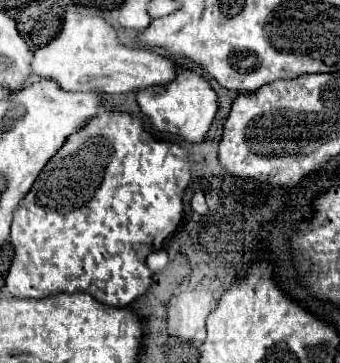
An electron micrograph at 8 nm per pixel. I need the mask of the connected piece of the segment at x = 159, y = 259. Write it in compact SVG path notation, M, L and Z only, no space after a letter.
M160 250L160 252L154 252L154 254L150 254L150 258L146 260L148 262L148 268L152 270L152 272L160 272L160 270L164 270L166 268L166 264L168 264L168 254L164 252L164 250Z

